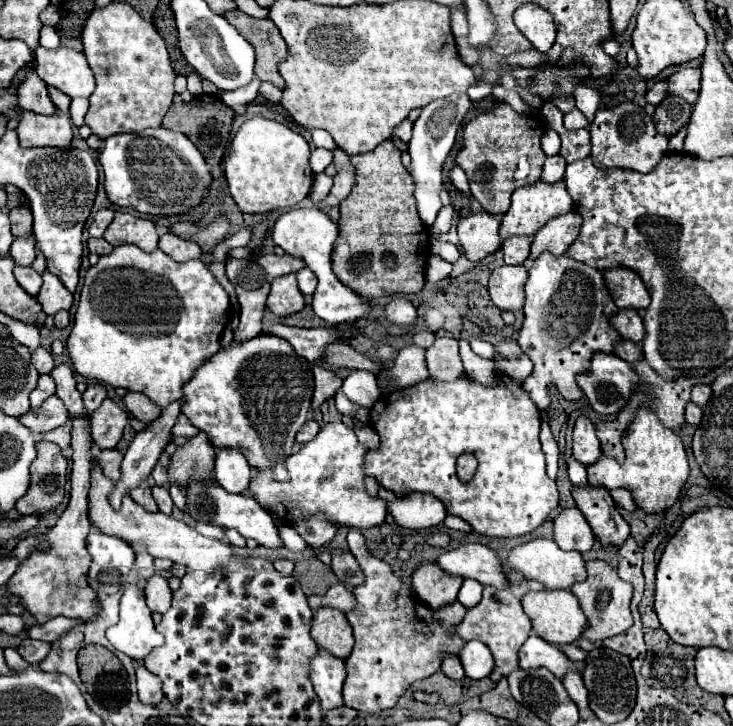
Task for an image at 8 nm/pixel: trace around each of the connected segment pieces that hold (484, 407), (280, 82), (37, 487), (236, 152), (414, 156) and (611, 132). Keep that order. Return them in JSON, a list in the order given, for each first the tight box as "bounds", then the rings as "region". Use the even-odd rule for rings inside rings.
[{"bounds":[363,374,559,536],"region":[[[505,374],[495,376],[495,380],[493,380],[491,386],[483,386],[483,384],[479,384],[477,380],[473,380],[469,376],[461,376],[461,378],[451,380],[451,382],[437,380],[437,378],[427,378],[421,384],[415,384],[411,388],[403,388],[403,390],[395,390],[391,394],[385,394],[385,396],[381,396],[373,404],[373,408],[371,408],[371,426],[379,434],[381,446],[375,452],[367,452],[363,470],[365,470],[367,476],[373,476],[383,488],[391,490],[397,496],[409,496],[413,492],[433,494],[435,498],[439,498],[445,504],[445,508],[447,508],[449,514],[455,514],[455,516],[467,520],[473,526],[473,530],[479,532],[479,534],[485,534],[485,536],[521,536],[521,534],[529,534],[529,532],[533,532],[535,528],[539,528],[547,520],[547,516],[551,514],[551,510],[555,510],[559,506],[559,494],[557,494],[555,480],[551,480],[545,474],[545,456],[543,456],[543,450],[541,450],[541,444],[539,444],[539,424],[541,424],[539,408],[533,404],[529,392],[523,388],[523,384],[519,380],[511,380]],[[463,452],[475,454],[475,458],[479,462],[473,480],[467,482],[467,484],[461,484],[459,478],[457,478],[457,474],[455,474],[455,462],[457,462],[457,458]]]},{"bounds":[225,10,289,88],"region":[[[241,10],[225,12],[225,18],[255,48],[255,56],[257,56],[255,76],[263,82],[271,82],[277,88],[283,88],[285,80],[281,78],[277,66],[281,60],[289,56],[289,48],[281,38],[279,30],[275,28],[275,24],[269,18],[263,20],[251,18]]]},{"bounds":[17,442,67,516],"region":[[[37,442],[37,458],[31,464],[29,492],[17,502],[21,516],[49,514],[53,512],[65,494],[67,460],[61,448],[53,442]]]},{"bounds":[225,116,313,214],"region":[[[255,116],[243,122],[243,126],[233,136],[229,156],[225,158],[227,186],[239,210],[247,214],[263,214],[263,212],[271,212],[277,208],[291,208],[297,202],[301,202],[309,194],[309,188],[313,182],[313,172],[309,168],[309,154],[311,152],[309,152],[309,144],[305,142],[305,138],[275,120]]]},{"bounds":[409,94,471,226],"region":[[[467,94],[439,98],[439,100],[433,100],[431,104],[427,104],[423,108],[421,116],[413,124],[413,138],[409,140],[409,154],[411,154],[409,174],[413,178],[413,198],[417,202],[419,218],[427,226],[431,226],[435,222],[439,210],[443,208],[441,198],[439,198],[439,192],[443,190],[443,162],[453,148],[457,128],[469,108],[471,108],[471,100]]]},{"bounds":[589,101,669,172],"region":[[[632,101],[621,102],[613,108],[601,108],[589,126],[591,132],[591,158],[599,168],[631,168],[637,172],[651,172],[651,164],[657,164],[667,152],[669,138],[655,130],[653,118]]]}]

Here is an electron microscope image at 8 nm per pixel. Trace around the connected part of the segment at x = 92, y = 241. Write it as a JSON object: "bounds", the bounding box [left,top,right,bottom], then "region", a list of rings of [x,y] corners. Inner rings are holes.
{"bounds":[87,238,113,256],"region":[[[89,238],[89,242],[87,242],[87,248],[91,250],[91,252],[95,252],[95,254],[99,254],[99,256],[103,256],[103,254],[109,254],[111,250],[113,250],[113,246],[105,240],[105,238]]]}

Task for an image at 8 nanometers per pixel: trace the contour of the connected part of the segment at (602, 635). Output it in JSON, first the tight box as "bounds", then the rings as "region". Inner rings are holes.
{"bounds":[571,560,633,640],"region":[[[587,560],[585,566],[587,566],[587,580],[577,582],[571,588],[571,592],[577,596],[577,600],[581,604],[581,610],[585,612],[585,616],[589,620],[589,628],[583,634],[591,640],[605,640],[605,638],[625,632],[633,624],[633,618],[629,612],[633,586],[629,582],[621,580],[617,570],[603,560]]]}

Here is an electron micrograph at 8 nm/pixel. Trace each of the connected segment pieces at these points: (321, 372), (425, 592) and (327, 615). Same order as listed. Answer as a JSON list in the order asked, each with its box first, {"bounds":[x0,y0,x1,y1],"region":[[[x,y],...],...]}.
[{"bounds":[313,363,343,408],"region":[[[323,363],[313,364],[315,374],[315,394],[313,394],[313,408],[319,408],[325,400],[333,398],[335,392],[341,388],[343,378],[329,370]]]},{"bounds":[411,564,463,610],"region":[[[421,564],[413,572],[411,583],[419,600],[431,610],[437,610],[457,600],[463,580],[457,576],[447,576],[447,572],[435,568],[435,564]]]},{"bounds":[311,606,353,658],"region":[[[321,606],[313,612],[311,620],[311,636],[319,648],[327,648],[327,652],[347,658],[353,648],[353,628],[345,616],[345,612],[329,606]]]}]

